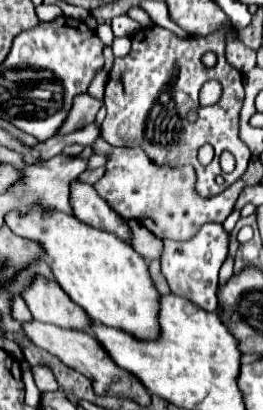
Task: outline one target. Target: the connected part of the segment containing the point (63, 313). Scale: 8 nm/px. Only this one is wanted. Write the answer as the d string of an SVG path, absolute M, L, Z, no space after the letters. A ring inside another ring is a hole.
M36 275L22 291L22 299L28 305L32 317L38 321L68 329L90 329L90 319L84 309L76 305L52 279Z

